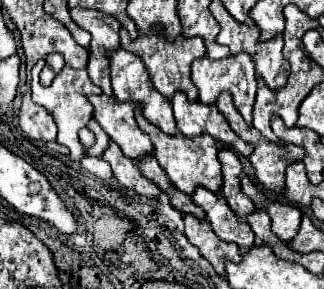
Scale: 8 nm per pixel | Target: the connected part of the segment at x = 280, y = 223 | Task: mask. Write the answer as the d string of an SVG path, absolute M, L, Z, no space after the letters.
M244 175L242 177L242 191L254 201L256 207L264 209L270 219L272 219L272 231L282 239L282 241L290 241L292 235L296 235L298 227L300 227L300 209L294 207L294 205L288 205L288 203L280 203L280 201L274 201L270 197L266 197L258 185L248 177Z

